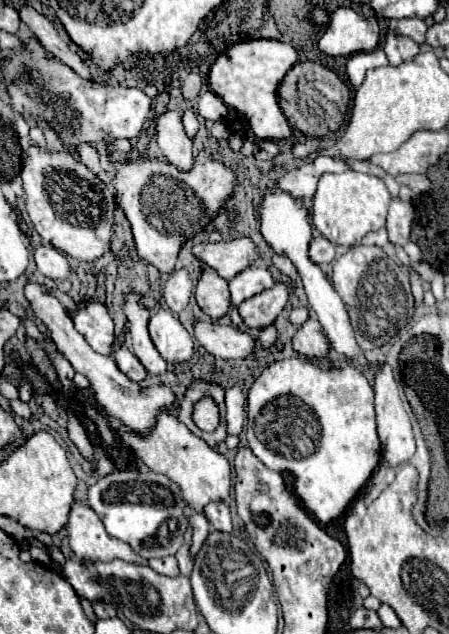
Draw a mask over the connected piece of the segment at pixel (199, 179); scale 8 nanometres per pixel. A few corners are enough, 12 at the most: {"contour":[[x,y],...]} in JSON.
{"contour":[[100,152],[138,258],[174,272],[182,244],[222,214],[236,170],[198,152]]}

